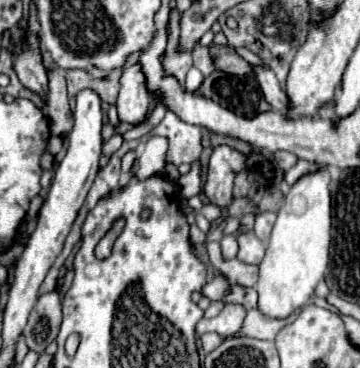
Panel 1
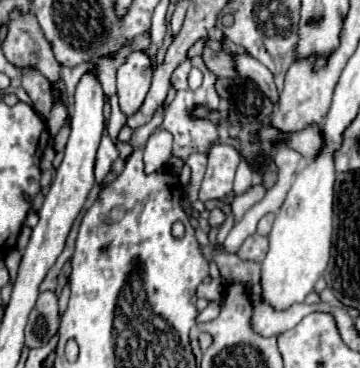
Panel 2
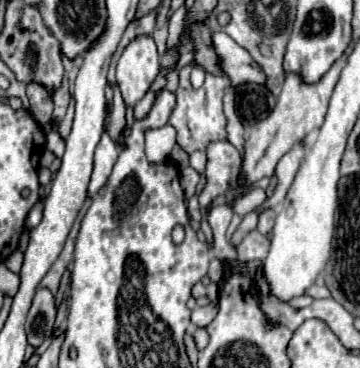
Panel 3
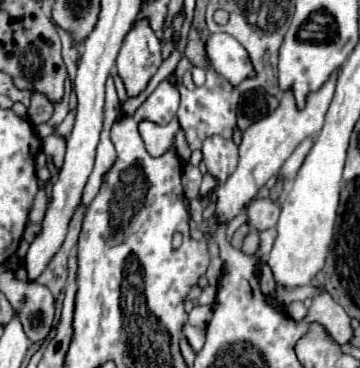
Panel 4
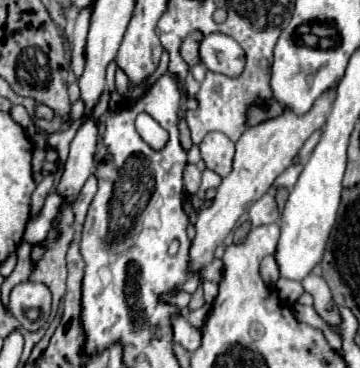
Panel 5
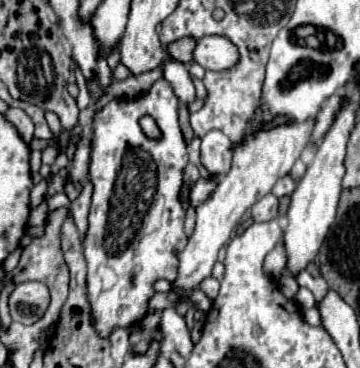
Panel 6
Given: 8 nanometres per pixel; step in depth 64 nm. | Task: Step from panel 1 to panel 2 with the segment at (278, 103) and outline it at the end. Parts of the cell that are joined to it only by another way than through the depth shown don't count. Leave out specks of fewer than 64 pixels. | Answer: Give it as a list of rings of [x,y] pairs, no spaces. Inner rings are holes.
[[[230,52],[230,54],[234,58],[234,68],[236,68],[238,76],[254,80],[260,86],[260,90],[276,104],[278,92],[276,92],[276,86],[272,80],[272,72],[268,72],[268,68],[262,66],[258,60],[254,60],[250,54],[238,54],[238,52]]]

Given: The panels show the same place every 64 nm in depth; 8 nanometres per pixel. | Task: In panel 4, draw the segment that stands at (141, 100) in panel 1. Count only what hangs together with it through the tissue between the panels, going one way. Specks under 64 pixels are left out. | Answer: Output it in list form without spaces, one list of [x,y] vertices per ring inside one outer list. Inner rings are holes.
[[[136,20],[124,38],[116,60],[116,70],[126,84],[128,96],[136,96],[148,86],[150,78],[162,64],[160,50],[162,42],[152,32],[150,20]]]

